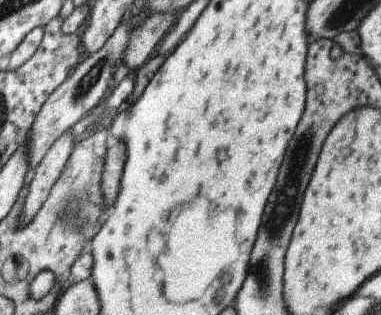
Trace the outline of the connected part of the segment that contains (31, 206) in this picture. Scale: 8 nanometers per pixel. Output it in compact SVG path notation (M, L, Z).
M72 129L68 130L66 134L62 134L34 169L36 173L28 186L28 194L26 194L18 224L22 224L22 226L30 224L42 208L42 203L48 198L52 185L62 174L62 170L72 154L74 138Z

